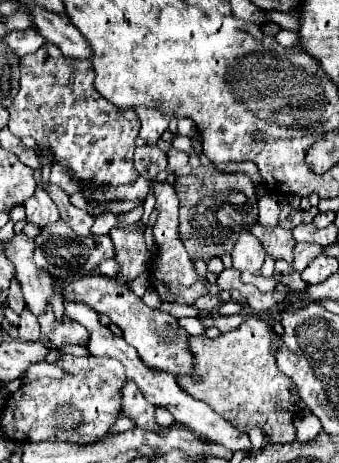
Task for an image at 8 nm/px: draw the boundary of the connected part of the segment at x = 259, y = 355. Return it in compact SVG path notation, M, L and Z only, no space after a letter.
M255 316L247 318L237 330L219 334L217 338L209 338L205 334L189 336L187 346L195 358L193 370L191 370L191 374L175 376L175 380L179 382L179 386L183 386L183 390L187 390L187 394L209 404L223 420L231 422L231 426L235 426L237 430L249 432L251 428L261 428L269 442L281 442L281 444L295 442L293 418L297 414L295 402L299 400L299 394L297 394L297 390L291 392L291 388L295 388L295 384L291 384L291 378L287 378L283 372L279 372L275 356L271 356L271 352L269 352L269 346L271 344L279 346L279 342L281 340L277 334L271 332L271 326Z

